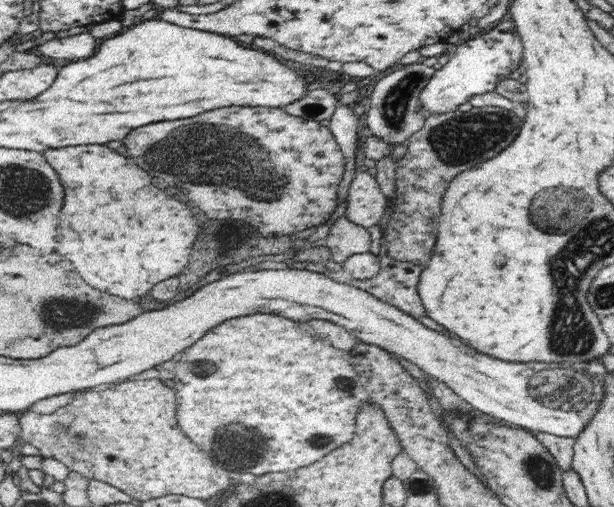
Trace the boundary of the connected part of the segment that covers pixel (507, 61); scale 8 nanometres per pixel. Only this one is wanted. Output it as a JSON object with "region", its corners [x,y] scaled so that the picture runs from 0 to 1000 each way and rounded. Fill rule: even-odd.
{"region":[[[831,34],[818,37],[800,61],[775,65],[762,81],[749,81],[733,101],[735,116],[710,138],[695,170],[682,183],[684,205],[694,225],[731,223],[749,205],[757,205],[767,189],[806,178],[806,166],[829,152],[850,126],[852,85]]]}

